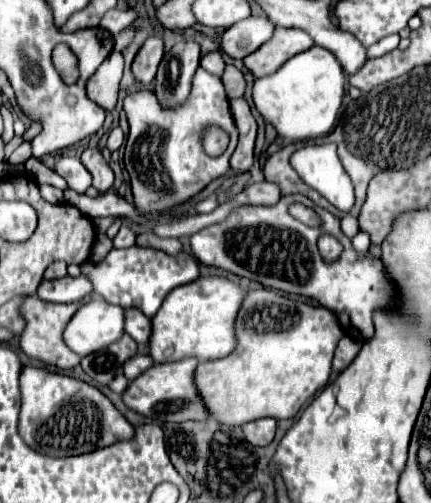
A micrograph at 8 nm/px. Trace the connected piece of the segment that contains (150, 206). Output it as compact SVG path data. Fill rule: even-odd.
M204 68L196 70L190 98L178 110L160 108L158 100L148 90L138 90L134 94L128 94L124 98L124 110L130 124L130 134L124 152L124 166L130 174L134 204L142 214L162 212L192 198L206 184L224 176L230 170L228 158L236 148L238 128L234 124L222 80L206 72ZM208 124L224 128L230 136L230 146L218 158L206 156L198 142L200 132Z

